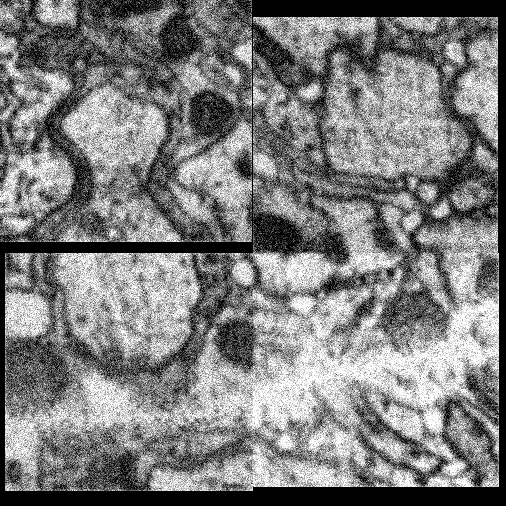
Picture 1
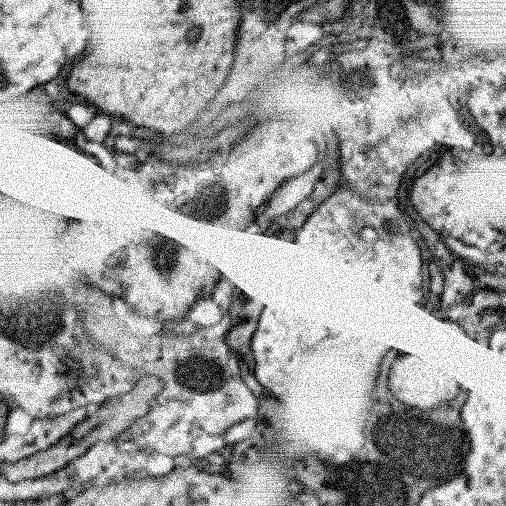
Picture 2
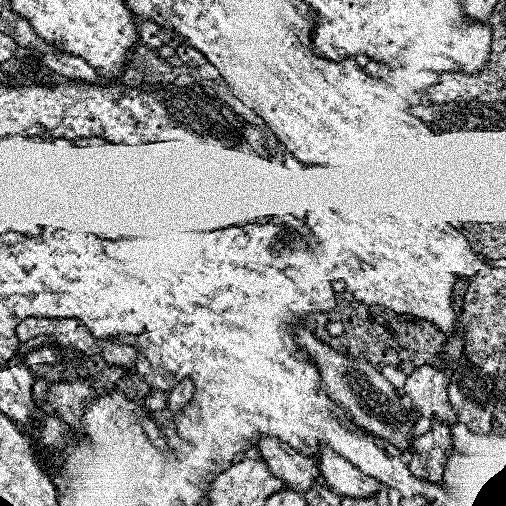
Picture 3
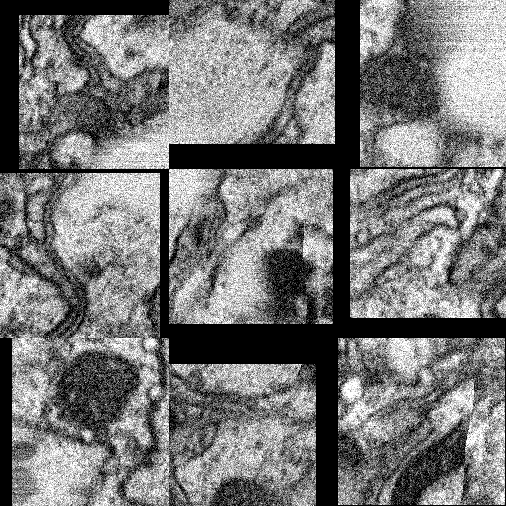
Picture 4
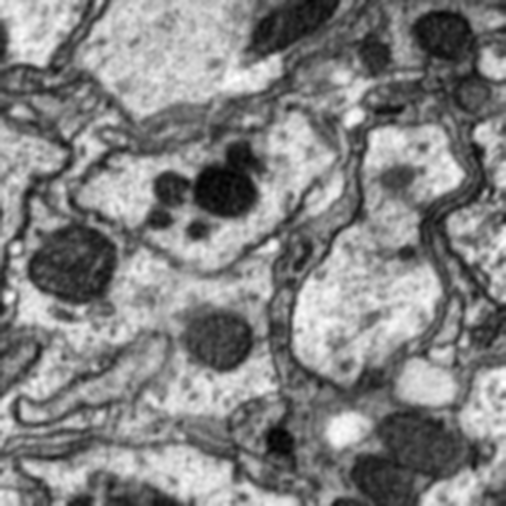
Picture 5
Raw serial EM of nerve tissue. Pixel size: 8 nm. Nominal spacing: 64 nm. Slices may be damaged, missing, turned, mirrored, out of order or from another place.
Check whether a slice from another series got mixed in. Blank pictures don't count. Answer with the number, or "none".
3

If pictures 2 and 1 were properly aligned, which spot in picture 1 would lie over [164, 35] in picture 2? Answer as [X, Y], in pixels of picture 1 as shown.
[381, 94]

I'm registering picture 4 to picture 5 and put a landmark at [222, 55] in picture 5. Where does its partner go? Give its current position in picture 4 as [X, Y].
[489, 457]

